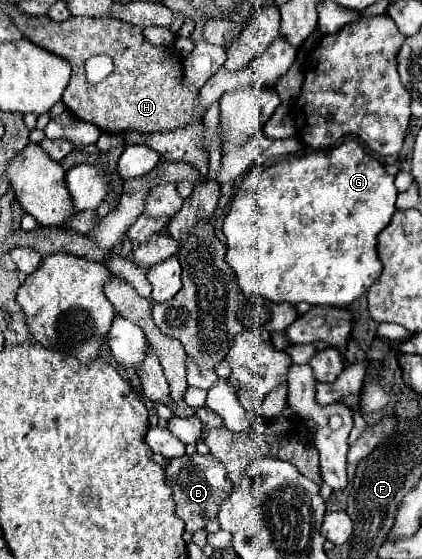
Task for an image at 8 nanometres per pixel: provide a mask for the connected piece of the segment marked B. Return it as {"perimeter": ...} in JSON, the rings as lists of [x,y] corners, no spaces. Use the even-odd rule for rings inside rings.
{"perimeter":[[[183,455],[179,459],[171,459],[165,467],[165,479],[169,487],[173,489],[173,499],[177,503],[177,515],[185,521],[185,529],[189,533],[195,533],[199,529],[205,529],[207,521],[217,519],[221,501],[227,497],[227,491],[231,491],[231,481],[227,475],[225,465],[215,459],[213,455]]]}

